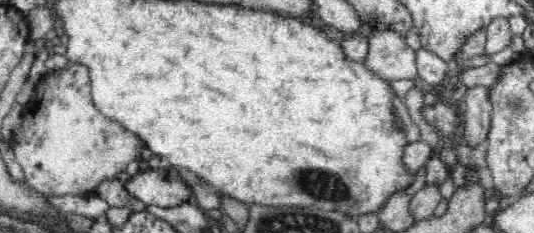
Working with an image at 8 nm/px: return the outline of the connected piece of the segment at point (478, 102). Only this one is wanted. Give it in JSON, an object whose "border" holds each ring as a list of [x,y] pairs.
{"border":[[[476,85],[465,88],[463,105],[463,139],[471,147],[488,140],[493,106],[488,87]]]}

